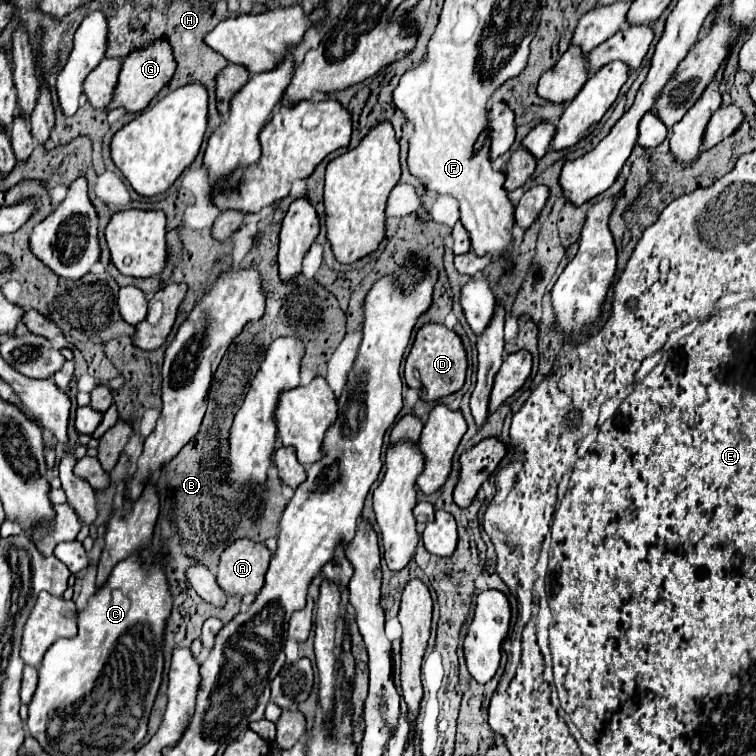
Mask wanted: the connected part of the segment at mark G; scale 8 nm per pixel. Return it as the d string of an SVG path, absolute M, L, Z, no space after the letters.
M154 40L148 46L132 50L122 58L120 80L114 92L112 106L108 106L108 110L124 106L128 112L142 112L150 104L150 100L172 80L174 74L176 74L176 58L168 40Z

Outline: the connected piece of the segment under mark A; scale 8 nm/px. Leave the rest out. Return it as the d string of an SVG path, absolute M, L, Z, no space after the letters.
M236 540L220 556L218 584L234 596L258 594L270 564L270 550L262 542Z

